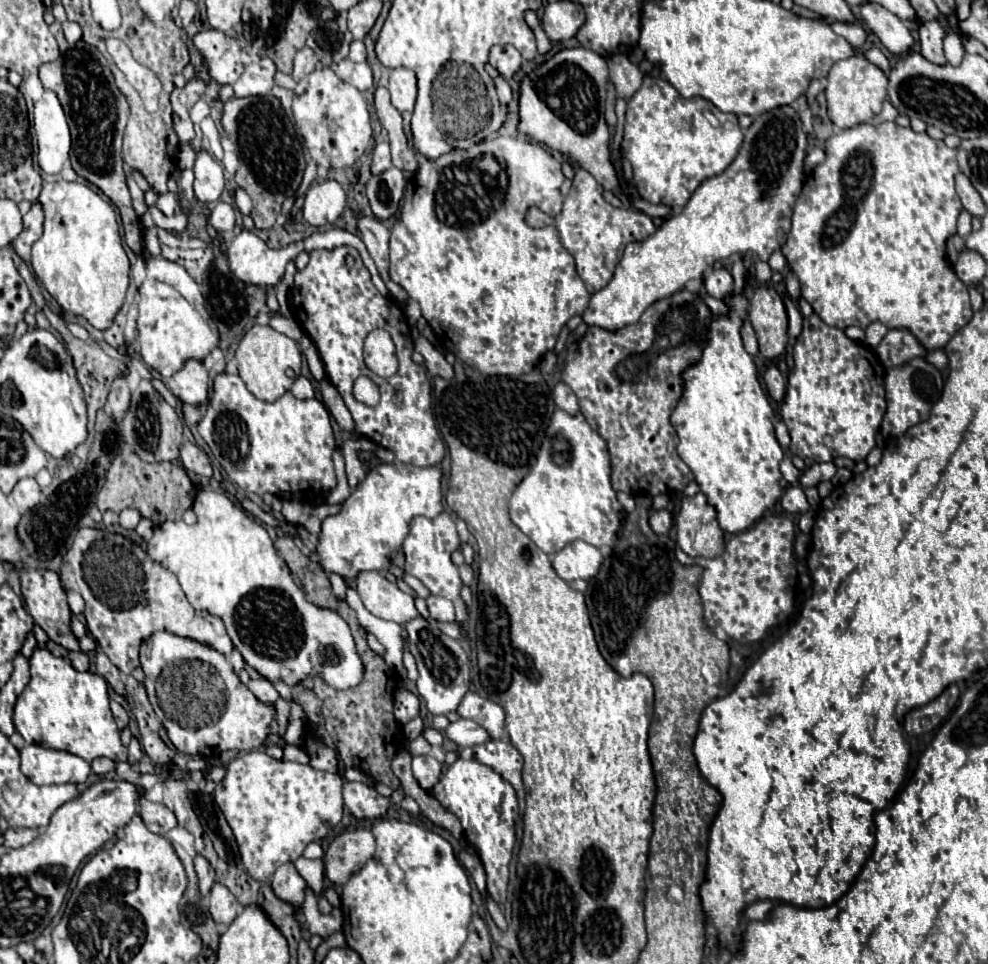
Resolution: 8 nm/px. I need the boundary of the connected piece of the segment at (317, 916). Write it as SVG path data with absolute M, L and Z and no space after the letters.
M306 887L306 899L302 903L302 911L308 923L310 933L320 935L320 937L330 937L332 933L342 929L342 911L334 909L330 915L322 915L318 911L318 897L310 887Z

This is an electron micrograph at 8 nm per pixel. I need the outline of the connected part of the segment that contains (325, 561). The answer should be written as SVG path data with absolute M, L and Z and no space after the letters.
M380 463L366 473L366 477L358 483L352 495L344 501L342 511L334 517L326 517L322 523L320 543L318 543L318 557L326 573L338 573L346 581L356 579L360 571L382 571L388 573L392 567L388 561L390 549L382 541L404 541L408 535L408 523L422 515L422 517L436 517L442 511L442 489L440 489L442 471L438 465L434 467L414 467L404 463Z

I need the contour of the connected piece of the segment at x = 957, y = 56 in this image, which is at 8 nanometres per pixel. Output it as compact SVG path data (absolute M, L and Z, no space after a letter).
M946 35L944 39L944 55L948 59L950 65L960 65L962 57L964 57L964 47L962 47L962 41L958 35Z

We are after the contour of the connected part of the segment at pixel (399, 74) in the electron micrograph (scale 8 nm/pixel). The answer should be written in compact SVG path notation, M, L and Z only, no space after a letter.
M392 69L390 71L390 95L392 105L400 113L412 113L416 101L416 75L410 69Z

